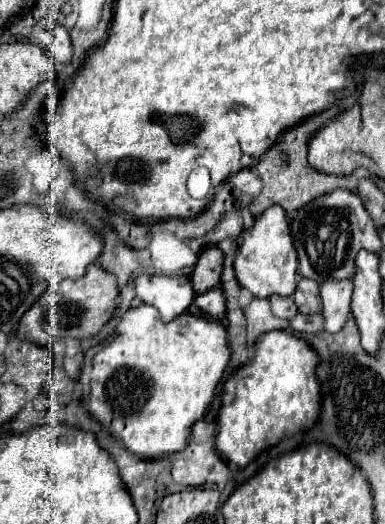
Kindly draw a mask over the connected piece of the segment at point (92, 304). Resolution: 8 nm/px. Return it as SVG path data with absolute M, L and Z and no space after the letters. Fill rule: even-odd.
M90 264L88 272L80 280L62 280L58 288L50 288L40 300L24 314L18 326L18 336L36 344L52 344L58 338L88 338L102 330L104 324L116 312L118 284L112 272L106 272L98 264Z

